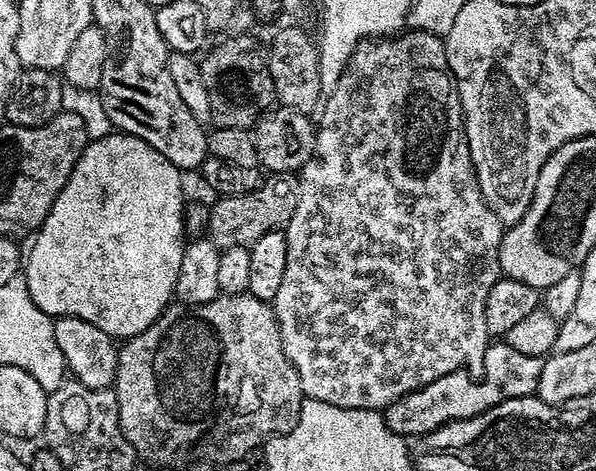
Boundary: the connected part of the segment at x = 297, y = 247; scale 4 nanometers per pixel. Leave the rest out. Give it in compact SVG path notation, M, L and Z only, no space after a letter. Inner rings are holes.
M407 30L403 34L390 36L384 40L362 40L358 42L353 48L353 55L349 57L349 63L345 65L345 71L339 76L339 84L335 84L335 88L324 99L319 110L320 116L321 122L319 118L316 123L317 139L315 140L313 155L309 157L307 164L299 172L301 187L299 200L295 206L294 215L290 218L289 225L284 228L285 239L287 240L287 269L283 272L279 292L275 292L271 305L275 312L275 320L279 324L279 336L283 336L283 352L287 352L287 360L291 360L295 372L299 372L299 384L305 398L314 398L320 402L335 404L339 408L347 408L348 410L376 410L381 412L395 400L399 400L403 396L407 396L411 392L439 380L439 376L447 376L456 370L479 372L483 368L483 356L485 350L491 344L491 335L487 332L487 316L485 315L487 292L491 292L491 288L497 283L497 279L502 277L497 249L501 243L503 227L501 221L495 216L495 212L491 212L491 208L483 200L481 189L477 183L477 173L469 153L461 152L457 155L455 166L449 158L449 151L455 151L457 144L453 139L444 138L444 136L449 130L449 122L460 123L462 121L461 102L457 100L457 87L449 73L444 41L438 35L429 34L425 30Z

